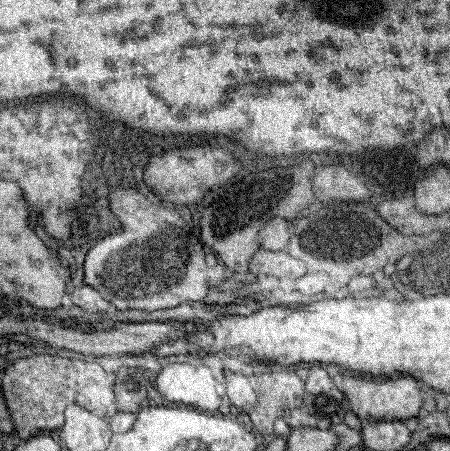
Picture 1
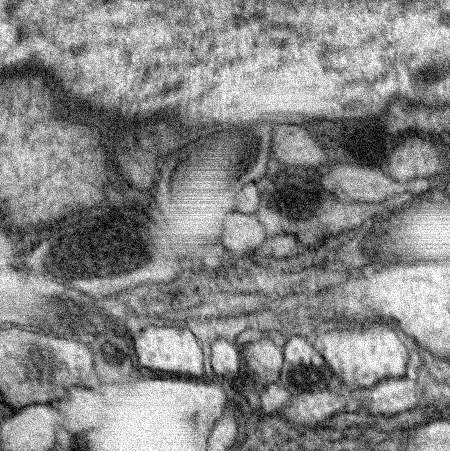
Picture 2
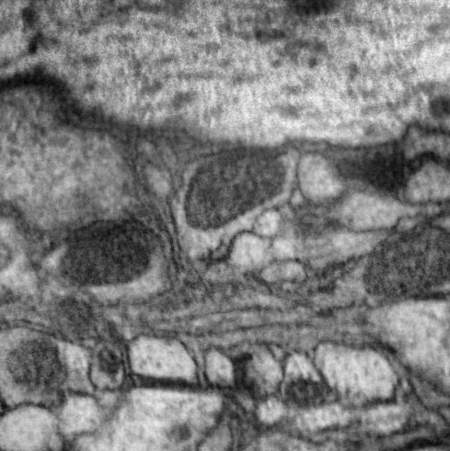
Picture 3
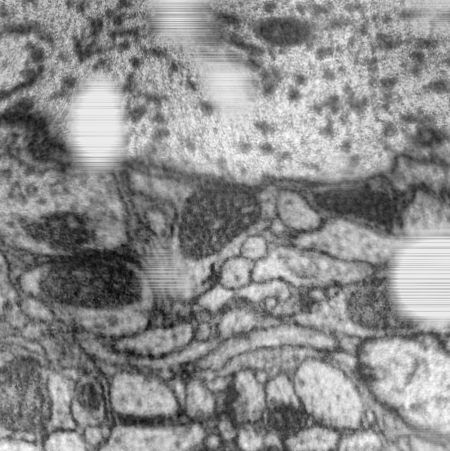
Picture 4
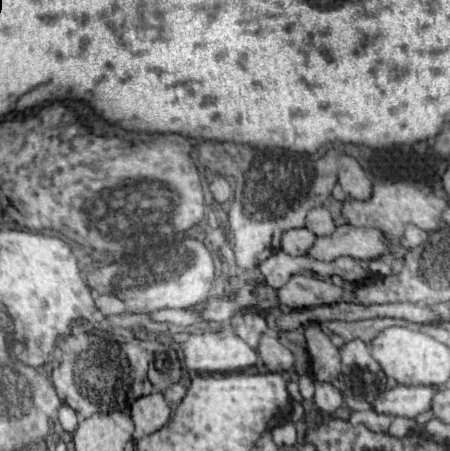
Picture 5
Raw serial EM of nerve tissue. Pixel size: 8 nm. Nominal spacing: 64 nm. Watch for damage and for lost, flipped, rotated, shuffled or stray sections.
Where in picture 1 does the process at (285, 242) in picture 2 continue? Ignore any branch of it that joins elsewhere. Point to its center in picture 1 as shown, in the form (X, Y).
(309, 285)

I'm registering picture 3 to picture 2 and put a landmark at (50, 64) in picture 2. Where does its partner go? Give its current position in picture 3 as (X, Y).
(63, 73)

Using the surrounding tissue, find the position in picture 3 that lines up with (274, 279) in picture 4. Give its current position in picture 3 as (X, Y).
(290, 261)

